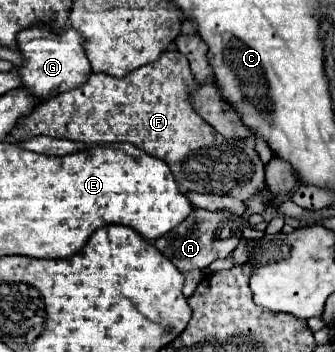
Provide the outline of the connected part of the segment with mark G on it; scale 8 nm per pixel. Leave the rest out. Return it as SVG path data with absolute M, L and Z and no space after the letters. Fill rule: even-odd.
M29 27L17 35L17 41L23 55L23 67L19 67L23 87L41 101L51 97L51 93L55 91L63 93L67 89L77 89L93 73L83 49L85 37L75 29L65 29L61 35L57 35L49 33L49 29L43 27Z

